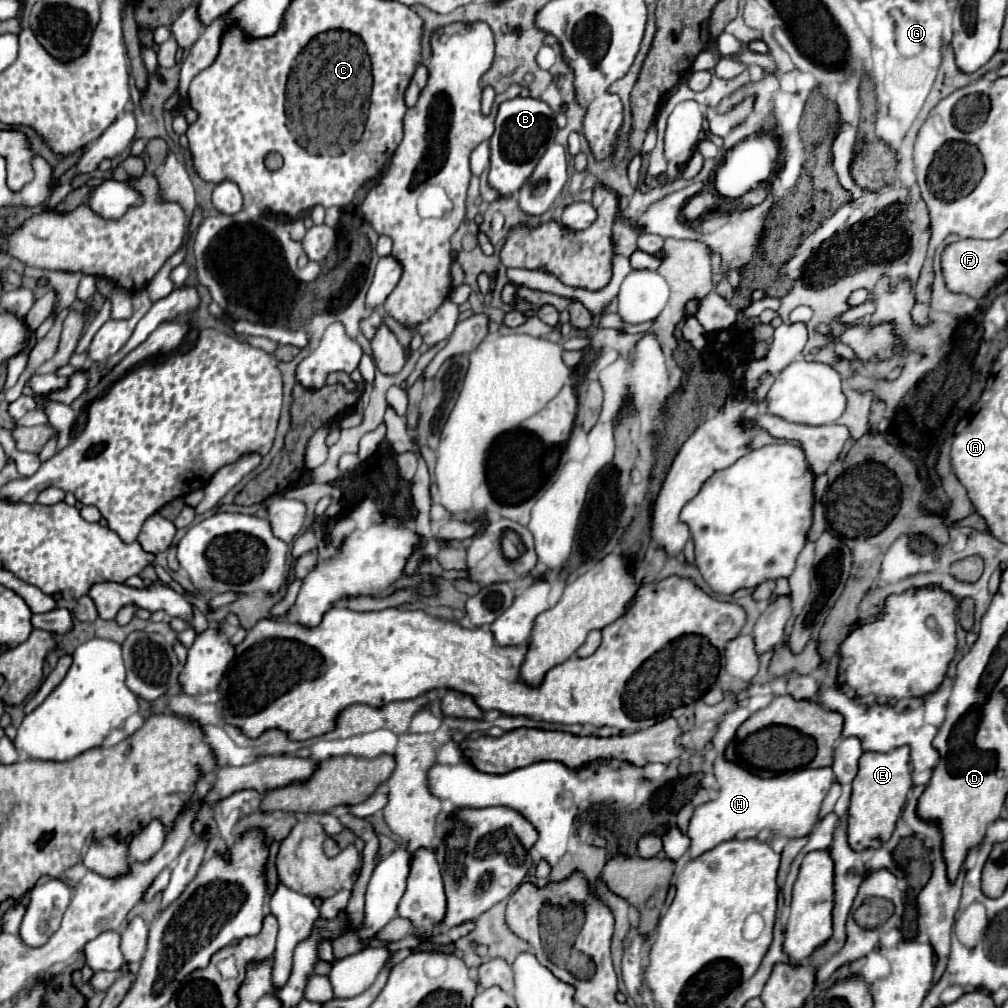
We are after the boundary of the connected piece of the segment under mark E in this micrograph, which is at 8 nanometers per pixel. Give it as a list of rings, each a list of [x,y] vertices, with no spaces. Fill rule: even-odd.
[[[900,746],[892,752],[864,752],[860,758],[860,770],[852,782],[852,798],[848,810],[848,844],[852,850],[862,852],[866,848],[880,848],[886,844],[896,828],[900,810],[904,808],[910,782],[910,750]]]

